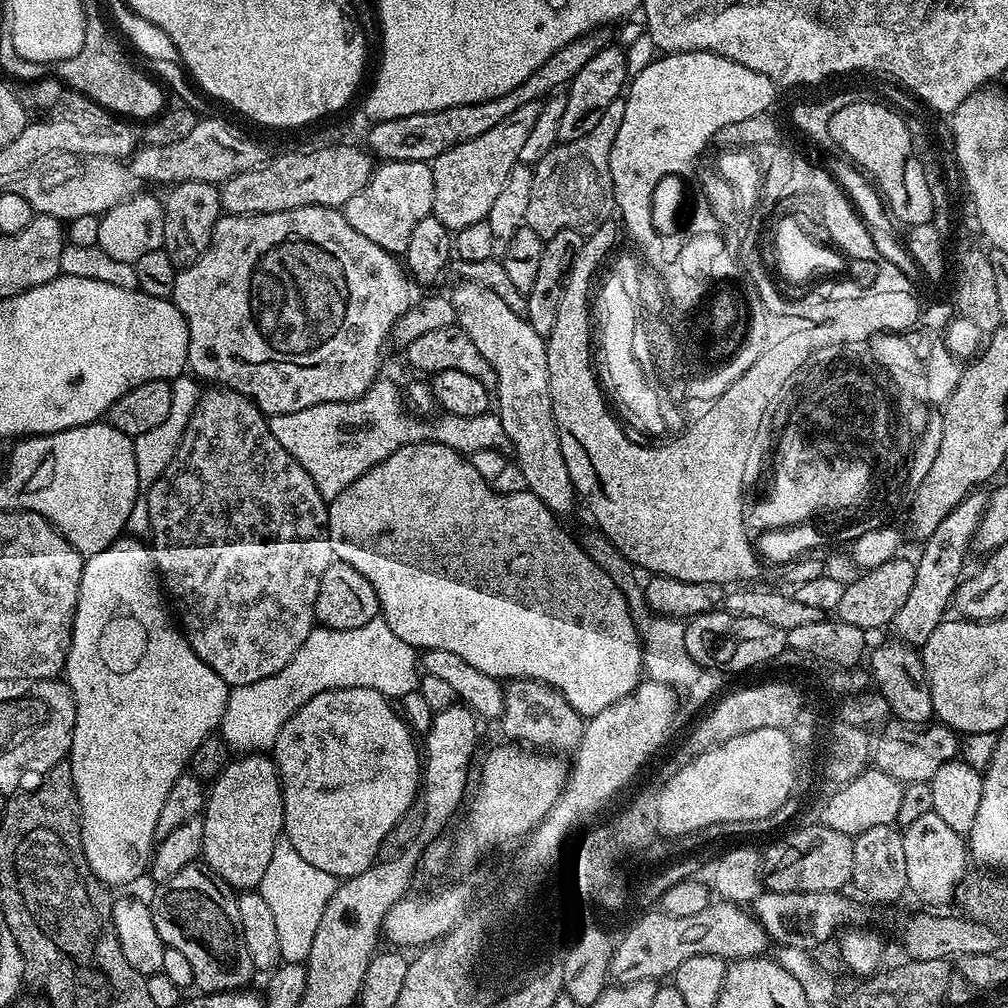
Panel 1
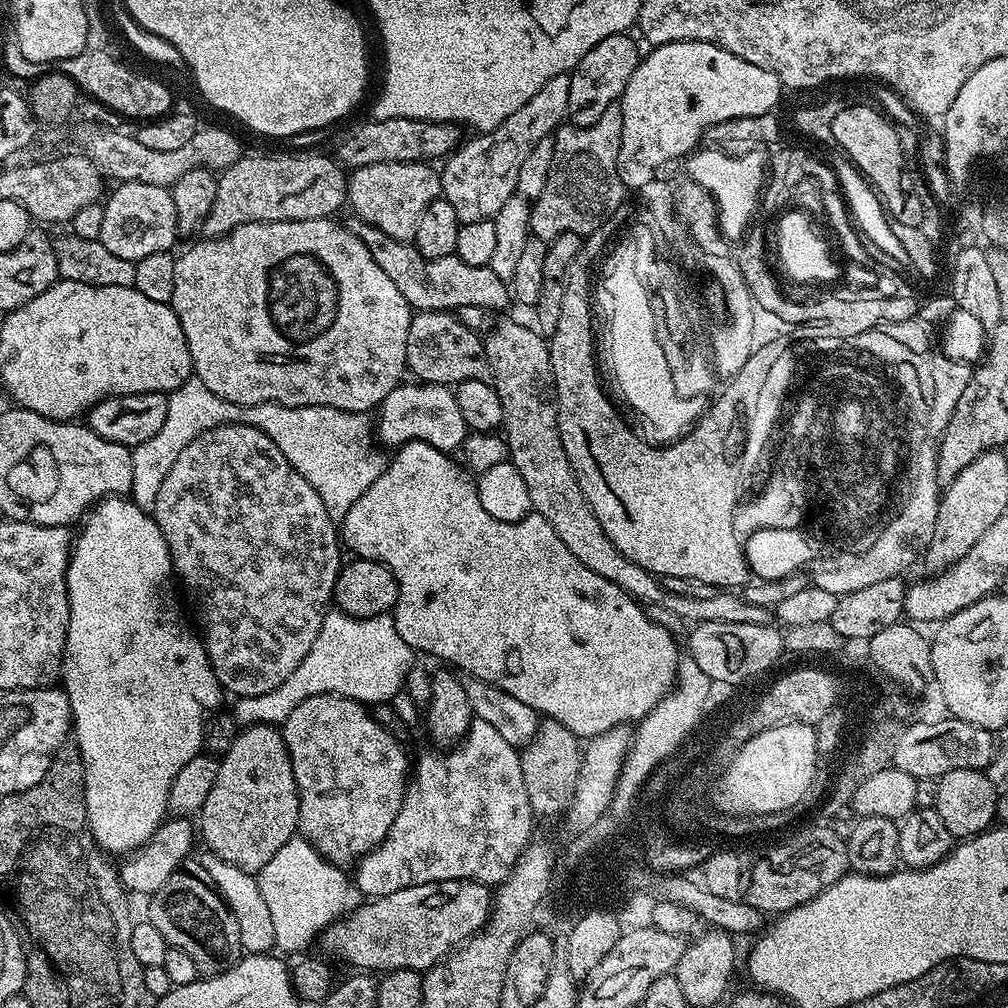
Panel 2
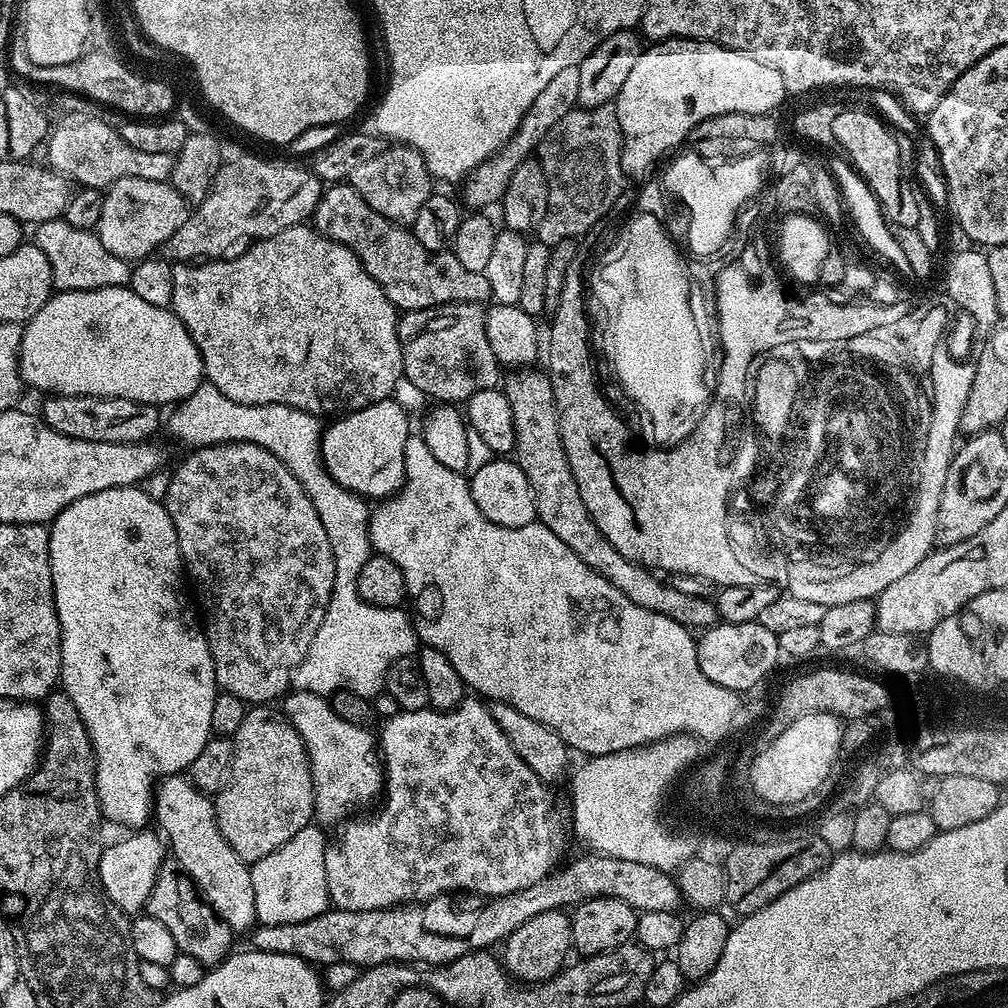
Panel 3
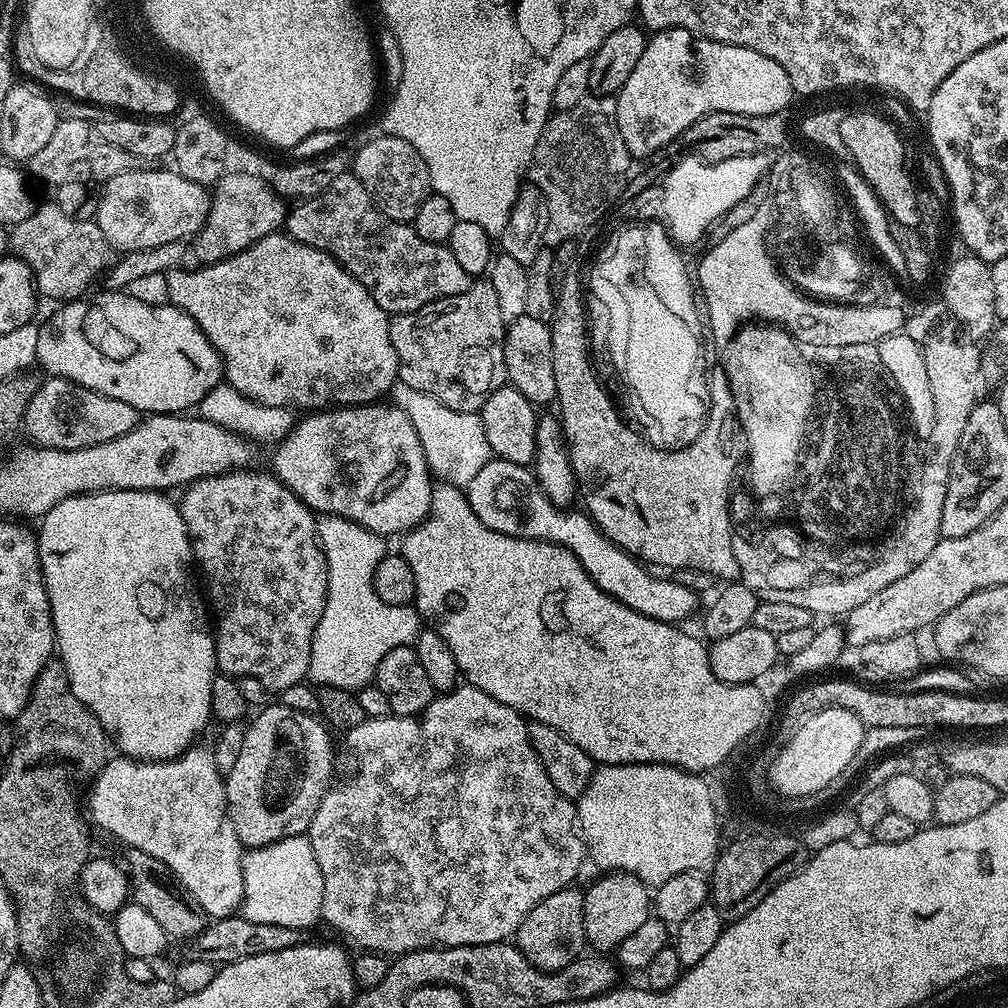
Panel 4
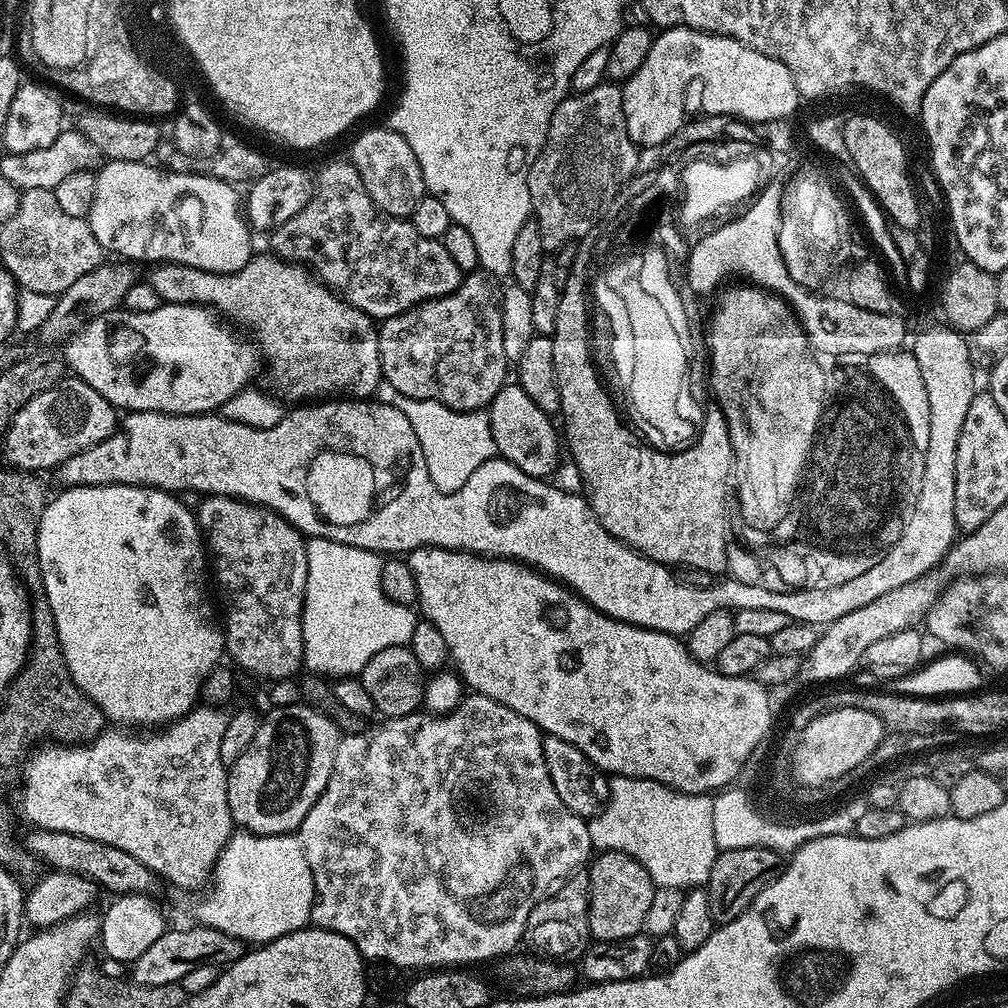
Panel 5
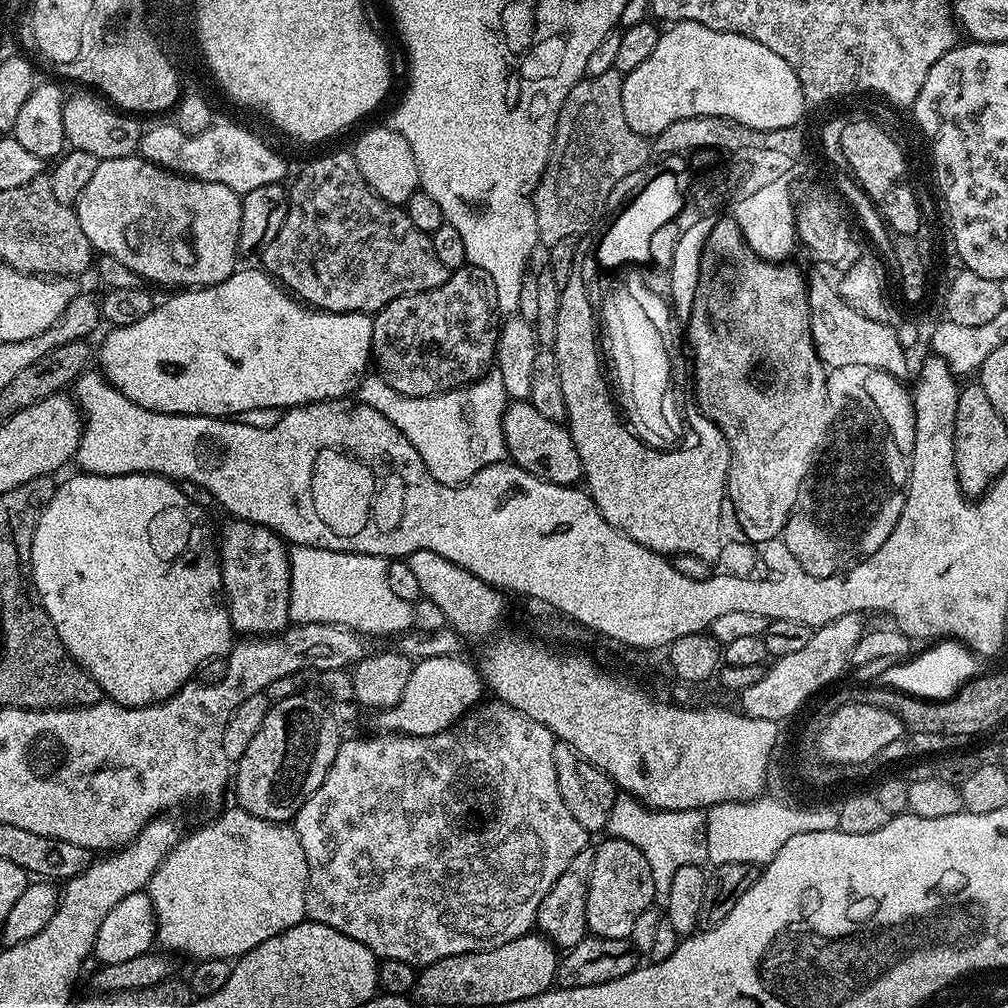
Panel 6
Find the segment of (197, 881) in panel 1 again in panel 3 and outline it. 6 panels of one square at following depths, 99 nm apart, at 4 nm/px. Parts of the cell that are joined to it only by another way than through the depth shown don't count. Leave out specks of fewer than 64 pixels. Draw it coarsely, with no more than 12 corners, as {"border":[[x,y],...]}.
{"border":[[165,859],[147,915],[179,951],[215,966],[234,933],[175,859]]}

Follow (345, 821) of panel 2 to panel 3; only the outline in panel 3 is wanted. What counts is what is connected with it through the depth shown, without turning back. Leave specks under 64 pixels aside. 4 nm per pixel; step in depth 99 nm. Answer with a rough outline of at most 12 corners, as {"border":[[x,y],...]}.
{"border":[[295,690],[285,720],[308,747],[314,816],[339,825],[384,790],[377,737],[327,696]]}

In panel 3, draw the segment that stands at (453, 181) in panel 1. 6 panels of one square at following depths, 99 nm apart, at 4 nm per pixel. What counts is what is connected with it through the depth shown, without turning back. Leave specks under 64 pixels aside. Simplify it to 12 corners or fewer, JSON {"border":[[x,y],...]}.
{"border":[[566,66],[489,160],[462,182],[465,205],[501,203],[514,172],[577,108]]}

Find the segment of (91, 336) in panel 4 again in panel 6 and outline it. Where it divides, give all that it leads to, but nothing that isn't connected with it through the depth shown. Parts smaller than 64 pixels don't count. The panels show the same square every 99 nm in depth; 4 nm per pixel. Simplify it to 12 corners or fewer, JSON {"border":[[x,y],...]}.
{"border":[[243,268],[112,328],[151,412],[239,418],[355,393],[372,316]]}

